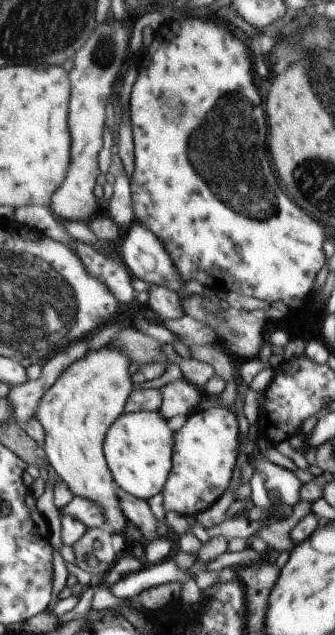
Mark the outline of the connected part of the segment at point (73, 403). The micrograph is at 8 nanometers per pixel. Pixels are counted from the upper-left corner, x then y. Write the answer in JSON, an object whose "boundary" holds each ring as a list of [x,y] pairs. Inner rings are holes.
{"boundary":[[[109,344],[84,357],[85,359],[75,361],[67,371],[64,371],[55,385],[52,385],[51,389],[45,393],[35,417],[45,426],[47,435],[45,449],[52,467],[57,473],[57,478],[67,483],[67,487],[71,489],[73,495],[85,497],[85,499],[101,505],[105,519],[107,519],[107,529],[126,540],[128,518],[119,505],[116,479],[112,475],[105,455],[105,438],[108,437],[113,423],[128,409],[127,402],[135,388],[135,375],[129,375],[129,357],[125,353],[121,353],[121,349],[117,349],[117,347],[111,349]]]}

